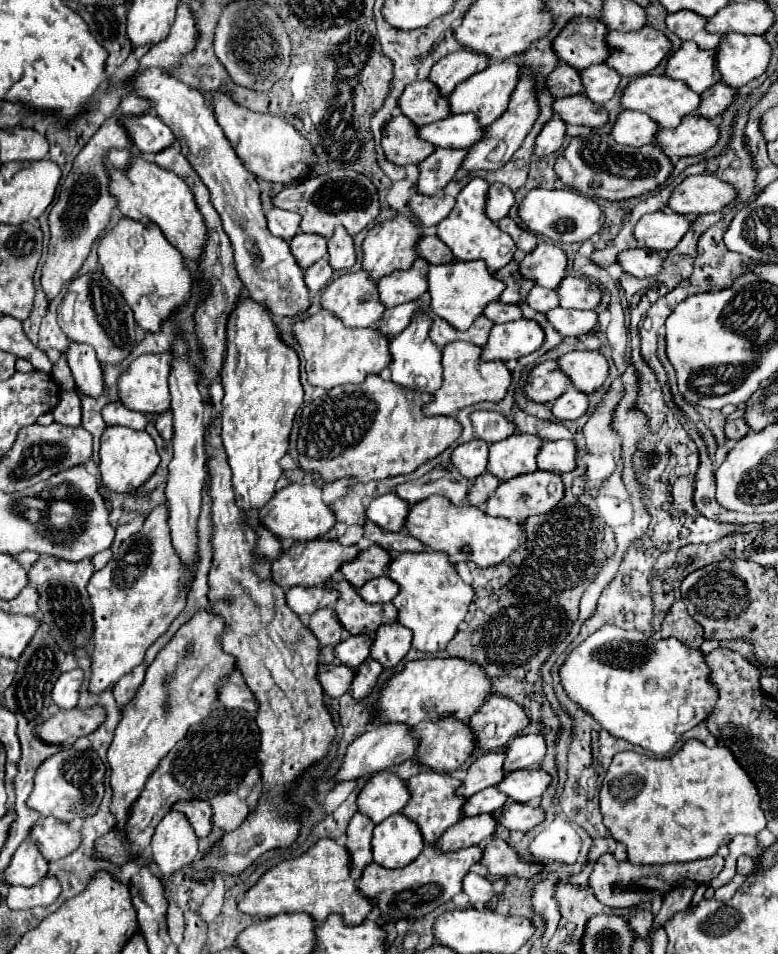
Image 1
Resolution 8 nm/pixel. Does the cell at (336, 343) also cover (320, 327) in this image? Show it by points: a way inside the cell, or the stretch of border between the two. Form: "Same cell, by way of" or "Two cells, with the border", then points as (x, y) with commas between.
Same cell, by way of (322, 354)

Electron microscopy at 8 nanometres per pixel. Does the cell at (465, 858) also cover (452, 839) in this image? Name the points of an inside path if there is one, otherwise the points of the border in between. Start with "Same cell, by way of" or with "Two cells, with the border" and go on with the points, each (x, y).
Two cells, with the border (433, 845), (436, 849), (439, 849), (439, 851), (443, 851), (444, 853), (459, 851), (460, 849), (465, 849), (466, 847), (482, 847)

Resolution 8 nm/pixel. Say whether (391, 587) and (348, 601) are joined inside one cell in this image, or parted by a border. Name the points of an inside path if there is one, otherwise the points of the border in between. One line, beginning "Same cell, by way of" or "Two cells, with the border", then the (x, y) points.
Two cells, with the border (356, 588), (358, 595), (362, 597), (362, 599), (364, 599), (366, 603), (384, 604), (392, 602)

